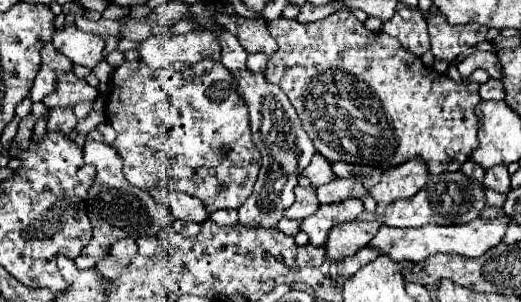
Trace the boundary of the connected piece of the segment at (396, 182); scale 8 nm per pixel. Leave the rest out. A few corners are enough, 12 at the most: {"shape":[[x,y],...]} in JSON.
{"shape":[[422,159],[384,171],[370,189],[380,215],[394,199],[416,195],[428,171]]}

